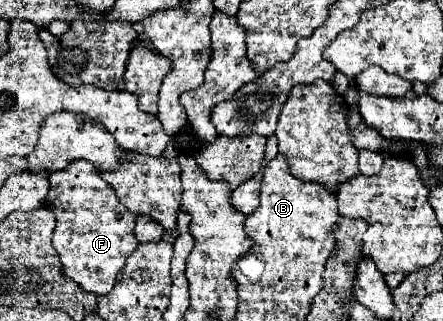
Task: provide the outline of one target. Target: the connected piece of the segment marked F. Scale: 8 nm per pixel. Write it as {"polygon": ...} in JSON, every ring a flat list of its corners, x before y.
{"polygon":[[71,161,65,169,51,173,49,183,51,189,45,205,57,219,53,247,61,257,65,275,83,287,83,291,91,291,95,295,111,293,117,273,137,247,133,233,135,215,119,203,109,183,103,181,101,173,87,161]]}

